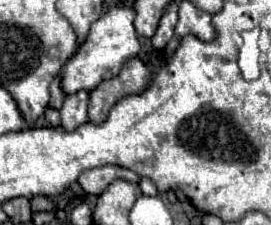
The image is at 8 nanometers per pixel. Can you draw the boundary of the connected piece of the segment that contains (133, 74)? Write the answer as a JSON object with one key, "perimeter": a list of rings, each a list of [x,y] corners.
{"perimeter":[[[139,57],[129,59],[117,77],[101,81],[89,93],[89,121],[103,123],[107,119],[109,109],[127,95],[139,95],[145,91],[149,83],[149,69]]]}

